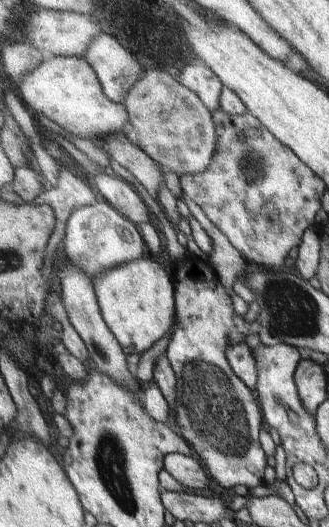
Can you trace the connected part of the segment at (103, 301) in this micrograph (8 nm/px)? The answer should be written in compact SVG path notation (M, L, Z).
M149 255L99 274L95 279L95 292L104 319L126 354L141 355L156 341L173 333L177 317L175 285L172 275L158 265L154 256Z

